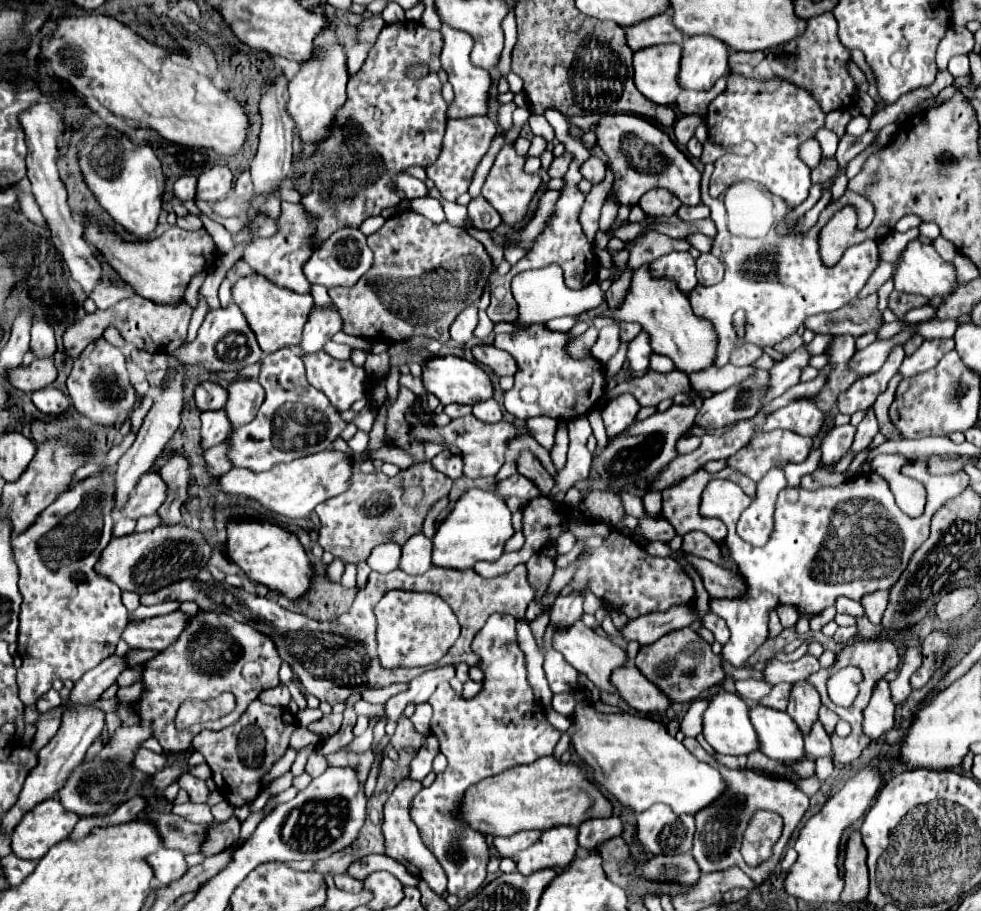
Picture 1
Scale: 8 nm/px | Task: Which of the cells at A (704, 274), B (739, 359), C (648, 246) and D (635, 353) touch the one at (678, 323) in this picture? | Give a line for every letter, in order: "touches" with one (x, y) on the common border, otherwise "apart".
A: apart
B: apart
C: touches (641, 265)
D: touches (650, 338)

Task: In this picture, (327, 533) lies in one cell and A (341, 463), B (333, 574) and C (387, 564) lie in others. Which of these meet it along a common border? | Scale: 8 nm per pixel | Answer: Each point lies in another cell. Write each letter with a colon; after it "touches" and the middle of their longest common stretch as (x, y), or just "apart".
A: touches (339, 493)
B: touches (340, 559)
C: touches (382, 544)

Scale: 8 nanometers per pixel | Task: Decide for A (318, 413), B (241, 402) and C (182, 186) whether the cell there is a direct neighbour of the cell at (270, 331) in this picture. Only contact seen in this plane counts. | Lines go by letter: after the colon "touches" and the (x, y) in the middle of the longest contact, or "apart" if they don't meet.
A: touches (280, 348)
B: apart
C: apart

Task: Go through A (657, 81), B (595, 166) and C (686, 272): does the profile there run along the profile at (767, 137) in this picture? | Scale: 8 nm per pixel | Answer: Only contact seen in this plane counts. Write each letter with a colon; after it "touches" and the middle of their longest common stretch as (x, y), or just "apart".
A: apart
B: apart
C: apart

